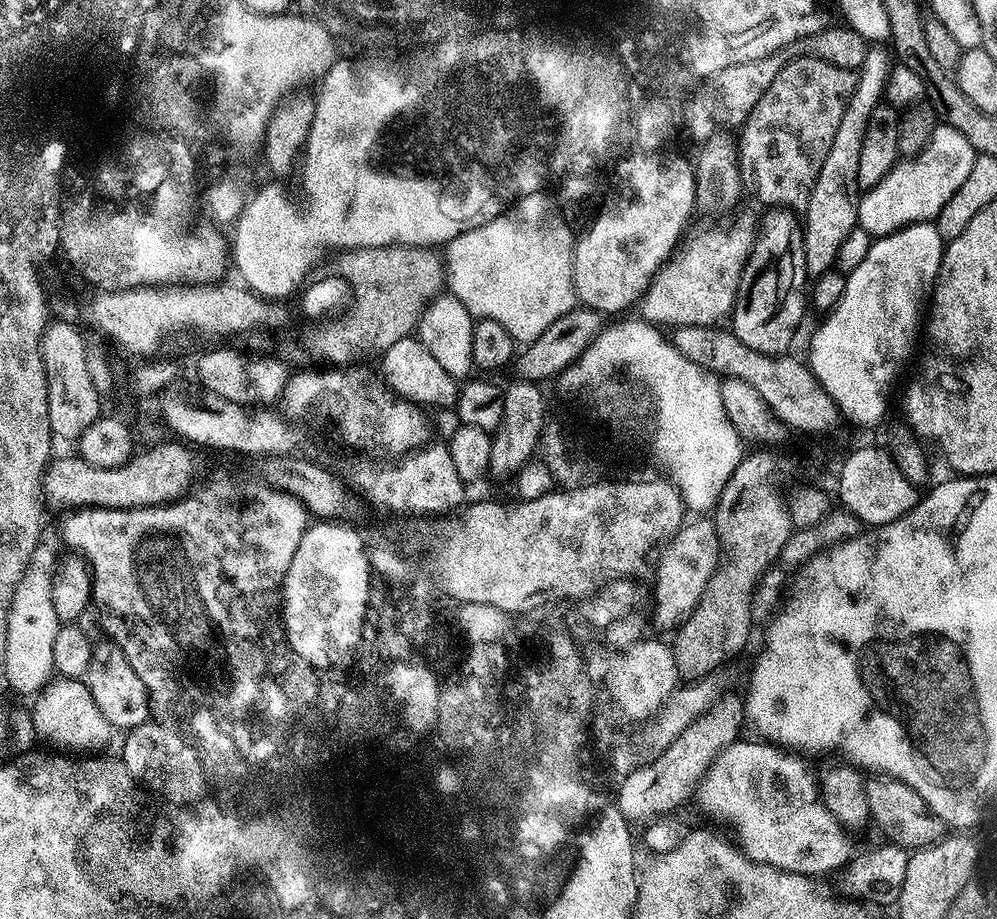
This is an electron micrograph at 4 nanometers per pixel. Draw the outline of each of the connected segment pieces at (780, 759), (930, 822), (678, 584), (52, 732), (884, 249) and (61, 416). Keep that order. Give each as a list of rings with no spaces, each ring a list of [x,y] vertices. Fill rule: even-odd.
[[[747,738],[735,740],[710,766],[704,781],[696,789],[695,803],[700,803],[701,810],[710,819],[733,828],[735,843],[754,862],[813,878],[823,877],[823,872],[835,873],[843,869],[854,856],[853,837],[832,817],[821,800],[817,773],[808,769],[807,759],[771,742],[759,743]]]
[[[873,773],[866,778],[865,788],[873,825],[878,826],[889,843],[913,852],[926,845],[936,844],[947,835],[948,825],[945,821],[930,810],[928,804],[916,790],[906,786],[901,780],[884,773]]]
[[[696,518],[693,522],[685,523],[684,527],[679,528],[679,530],[672,536],[671,540],[663,547],[663,550],[659,553],[657,564],[655,563],[654,572],[656,568],[656,624],[660,628],[669,628],[669,630],[675,630],[683,626],[686,622],[686,618],[690,618],[690,614],[694,614],[694,606],[698,606],[698,602],[702,598],[702,594],[706,590],[706,586],[710,582],[710,578],[714,573],[716,573],[716,568],[720,565],[721,551],[720,551],[720,539],[716,533],[716,525],[711,519],[708,518]]]
[[[57,677],[41,689],[33,703],[30,712],[33,731],[57,751],[70,754],[100,752],[110,740],[109,717],[98,709],[84,681]]]
[[[935,223],[905,224],[895,232],[879,237],[869,247],[860,265],[847,273],[845,290],[825,317],[827,319],[817,326],[806,355],[809,370],[840,407],[840,415],[845,421],[853,420],[860,428],[876,428],[883,422],[888,412],[888,391],[912,352],[916,331],[919,328],[921,331],[920,303],[923,300],[925,303],[926,297],[933,291],[936,277],[940,275],[945,247],[946,241],[938,234]]]
[[[53,319],[40,337],[40,353],[48,387],[48,421],[53,433],[64,440],[75,441],[102,415],[101,397],[86,366],[82,336],[83,331],[77,325]]]

